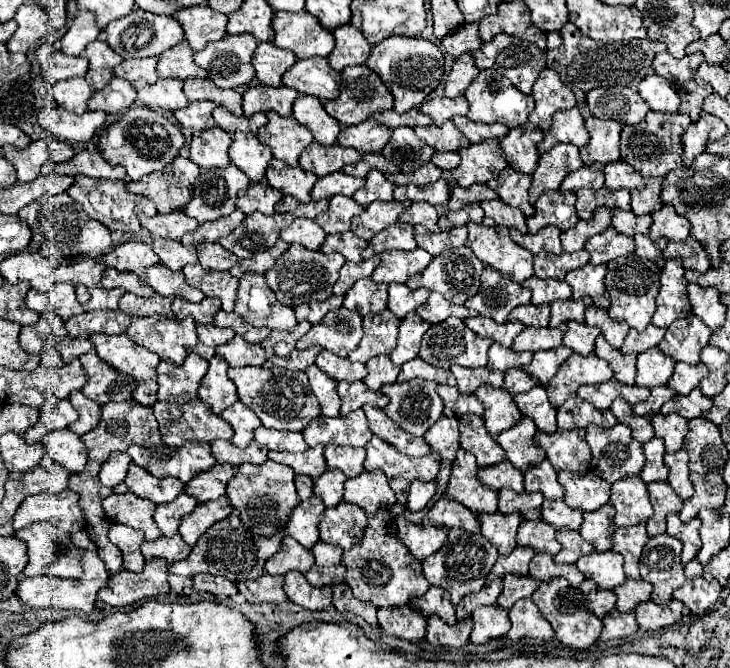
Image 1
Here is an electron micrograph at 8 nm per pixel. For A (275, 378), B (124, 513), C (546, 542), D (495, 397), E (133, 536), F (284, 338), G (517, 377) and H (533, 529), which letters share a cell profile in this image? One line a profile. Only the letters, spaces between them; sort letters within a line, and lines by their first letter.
A
B
C H
D
E
F
G

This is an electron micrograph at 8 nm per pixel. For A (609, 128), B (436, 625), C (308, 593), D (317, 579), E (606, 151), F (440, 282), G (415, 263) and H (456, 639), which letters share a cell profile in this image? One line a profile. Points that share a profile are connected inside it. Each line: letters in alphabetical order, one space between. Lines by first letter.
A E
B H
C
D
F
G

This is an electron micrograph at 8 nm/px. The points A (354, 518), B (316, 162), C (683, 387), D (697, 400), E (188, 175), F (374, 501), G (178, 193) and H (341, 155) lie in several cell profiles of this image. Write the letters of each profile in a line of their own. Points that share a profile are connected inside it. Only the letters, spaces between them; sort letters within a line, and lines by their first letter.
A
B H
C
D
E G
F

